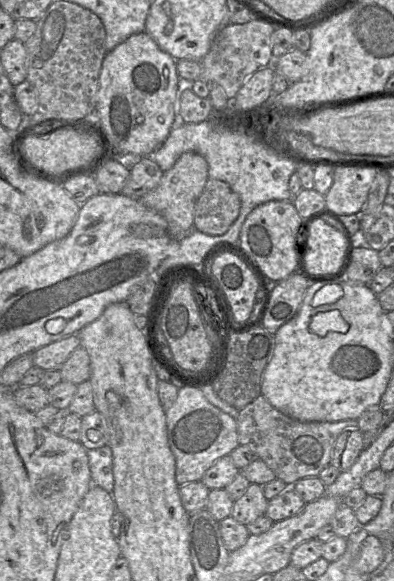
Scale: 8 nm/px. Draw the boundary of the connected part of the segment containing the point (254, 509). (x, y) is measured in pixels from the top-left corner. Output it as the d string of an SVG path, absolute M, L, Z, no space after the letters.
M250 483L245 493L234 501L230 516L242 524L248 525L265 515L268 501L263 493L263 485Z

